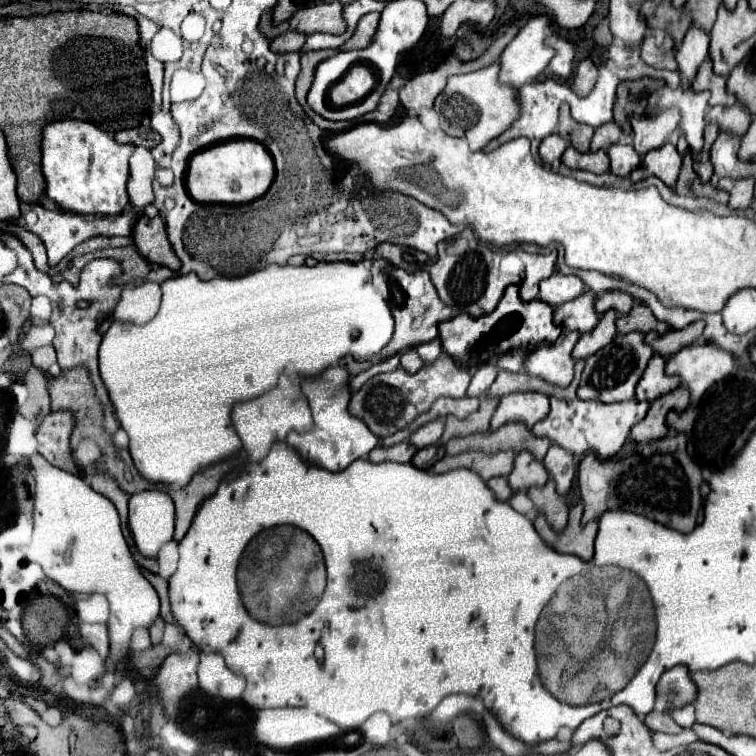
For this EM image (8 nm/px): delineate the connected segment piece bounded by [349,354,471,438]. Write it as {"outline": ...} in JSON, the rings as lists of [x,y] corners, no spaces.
{"outline":[[[441,354],[439,360],[435,360],[433,364],[425,364],[415,374],[409,374],[399,368],[391,374],[373,376],[361,386],[361,390],[351,394],[349,412],[351,416],[363,420],[377,438],[385,438],[395,434],[397,430],[407,428],[407,424],[413,422],[419,414],[425,414],[437,398],[463,398],[469,380],[471,374],[467,368],[459,368],[451,358]]]}

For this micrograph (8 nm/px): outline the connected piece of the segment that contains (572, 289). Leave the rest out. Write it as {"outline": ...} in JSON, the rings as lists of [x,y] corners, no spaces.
{"outline":[[[553,274],[547,280],[543,280],[541,284],[541,292],[539,292],[539,300],[545,304],[551,304],[553,308],[575,300],[577,296],[581,296],[585,290],[583,282],[577,276],[563,276],[563,274]]]}

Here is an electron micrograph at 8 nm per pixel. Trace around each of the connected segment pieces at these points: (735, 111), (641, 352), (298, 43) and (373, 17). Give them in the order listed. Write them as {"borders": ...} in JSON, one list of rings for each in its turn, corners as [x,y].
{"borders":[[[[741,104],[731,108],[711,108],[707,114],[709,124],[717,124],[719,132],[729,132],[733,136],[743,136],[751,124],[751,116]]],[[[641,332],[615,336],[615,340],[611,344],[607,344],[603,350],[599,350],[597,354],[593,354],[585,360],[577,398],[579,400],[603,400],[605,404],[633,400],[635,384],[641,378],[651,356],[653,356],[653,350],[647,344],[643,344]]],[[[285,32],[285,34],[277,36],[277,38],[271,42],[271,50],[277,52],[277,54],[301,50],[303,44],[305,44],[305,38],[307,38],[307,36],[303,36],[303,34],[299,34],[299,32]]],[[[369,12],[369,14],[365,14],[365,16],[359,20],[359,24],[357,24],[353,36],[351,36],[351,40],[347,40],[347,44],[343,44],[341,50],[365,48],[365,46],[371,42],[371,38],[373,38],[373,34],[375,34],[375,30],[377,30],[377,24],[379,24],[379,12]]]]}

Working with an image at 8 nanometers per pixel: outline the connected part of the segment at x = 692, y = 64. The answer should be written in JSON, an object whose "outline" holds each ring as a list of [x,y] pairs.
{"outline":[[[689,28],[675,54],[679,64],[681,88],[691,88],[691,80],[695,78],[699,64],[707,58],[707,50],[709,50],[709,34],[699,28]]]}

